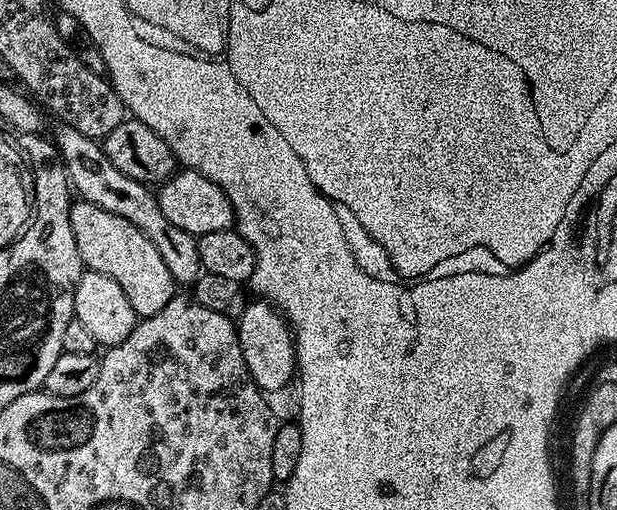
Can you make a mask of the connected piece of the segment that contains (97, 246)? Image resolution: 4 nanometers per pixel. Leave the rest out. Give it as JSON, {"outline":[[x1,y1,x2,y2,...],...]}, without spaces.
{"outline":[[76,200,70,208,70,228,74,228,74,244,78,244,85,267,115,280,122,292,126,292,126,300,130,300,137,316,149,318,170,304,178,284,170,276,170,268,166,268,158,248,154,248,154,244,150,244,130,220,122,220,122,216,106,212,106,208]]}

